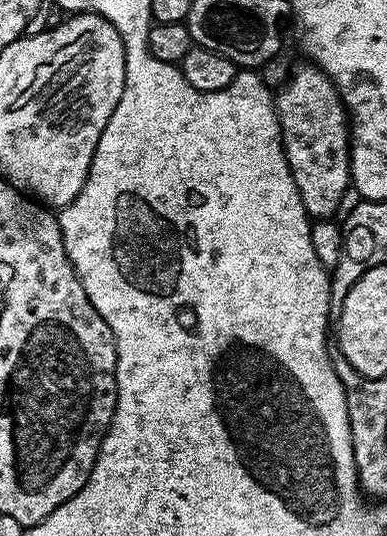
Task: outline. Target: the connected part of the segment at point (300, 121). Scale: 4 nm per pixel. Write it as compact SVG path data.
M304 63L279 86L274 97L276 114L280 120L280 138L284 154L292 172L294 183L300 192L302 207L312 219L332 219L344 201L344 192L349 192L352 183L352 155L350 152L350 118L344 108L336 84L324 72L311 63Z

